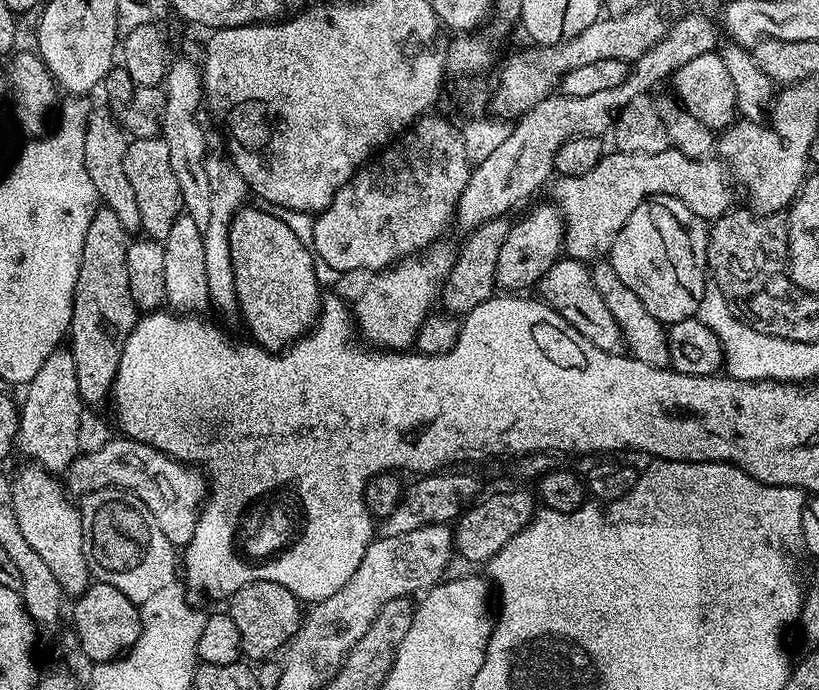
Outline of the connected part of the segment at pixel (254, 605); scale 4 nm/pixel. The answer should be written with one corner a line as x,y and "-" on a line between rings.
255,580
252,584
242,586
242,590
238,590
227,601
226,611
234,618
234,626
238,626
241,653
254,662
275,657
299,630
302,619
301,601
290,594
286,586
278,586
278,582
269,580

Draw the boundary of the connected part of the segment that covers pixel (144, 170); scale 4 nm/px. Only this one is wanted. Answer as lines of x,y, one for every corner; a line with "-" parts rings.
163,135
141,140
133,139
126,150
124,165
126,166
126,178
130,178
130,187
133,188
134,198
138,202
138,218
143,235
153,240
164,241
166,234
170,234
174,222
178,222
178,218
185,215
185,211
182,190
178,187
178,178
174,178
174,170
170,166
170,153

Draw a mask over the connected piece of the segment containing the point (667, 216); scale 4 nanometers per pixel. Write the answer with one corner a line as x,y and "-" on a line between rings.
652,196
643,200
638,210
626,218
626,226
622,226
622,230
618,230
618,238
614,238
610,253
614,274
618,274
618,278
622,278
634,294
638,294
642,306
646,306
646,310
650,310
650,314
654,314
654,318
665,326
693,319
698,302
702,302
708,272
708,230
706,221
682,206
678,198

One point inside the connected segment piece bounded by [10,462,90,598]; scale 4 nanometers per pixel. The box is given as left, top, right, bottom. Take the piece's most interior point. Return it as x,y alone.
52,526

